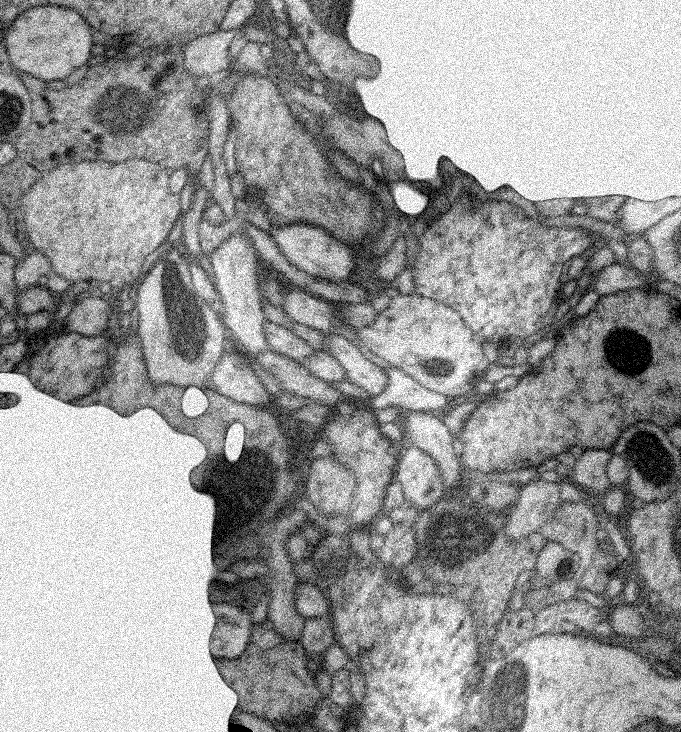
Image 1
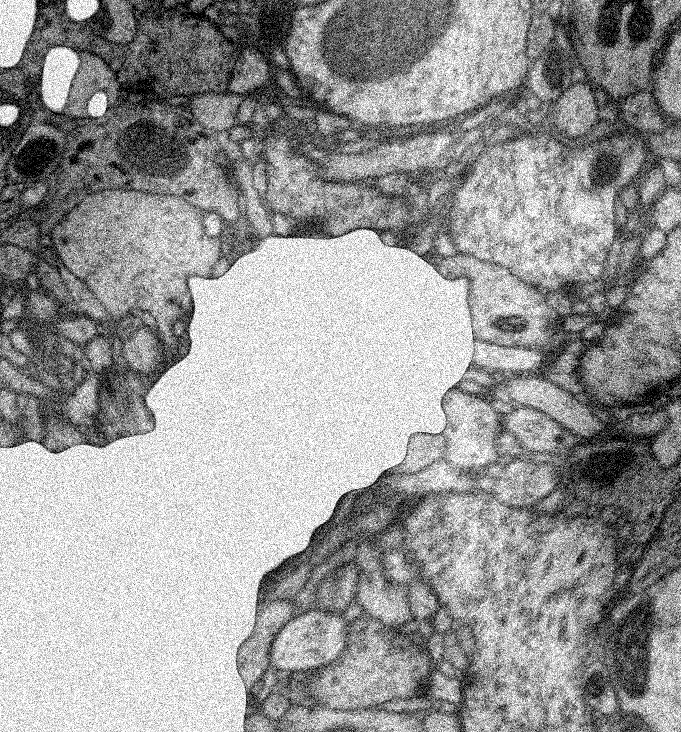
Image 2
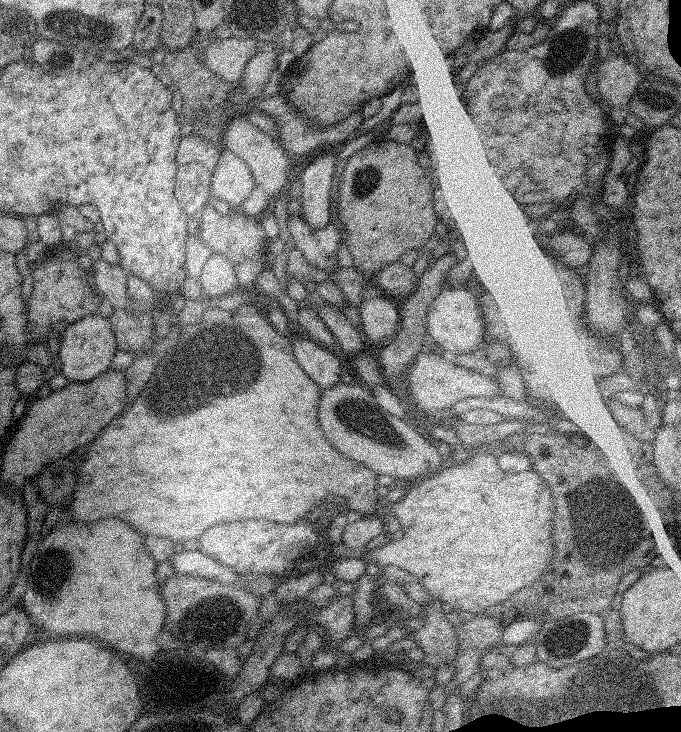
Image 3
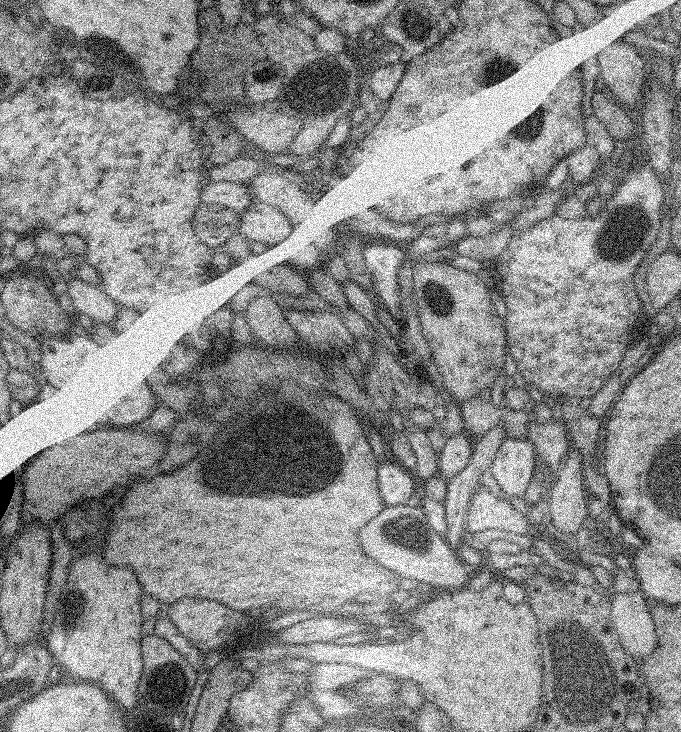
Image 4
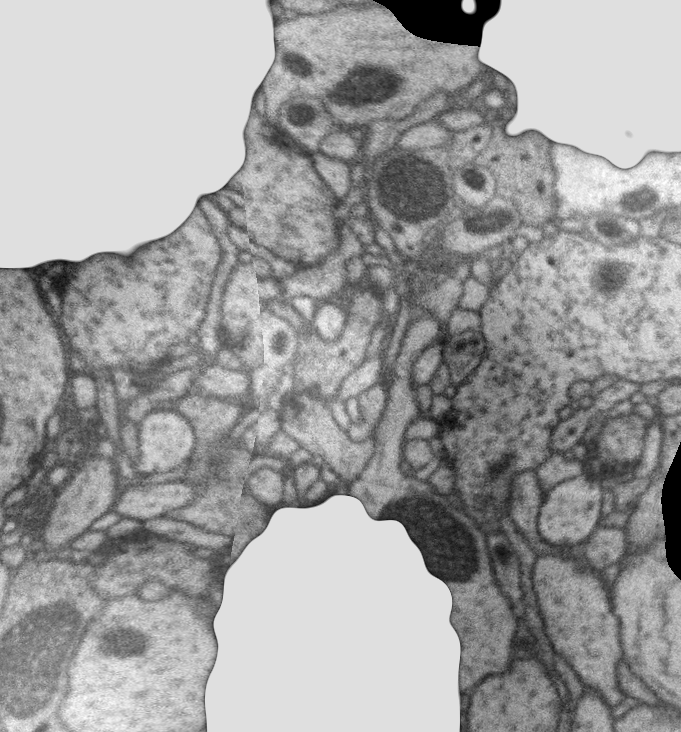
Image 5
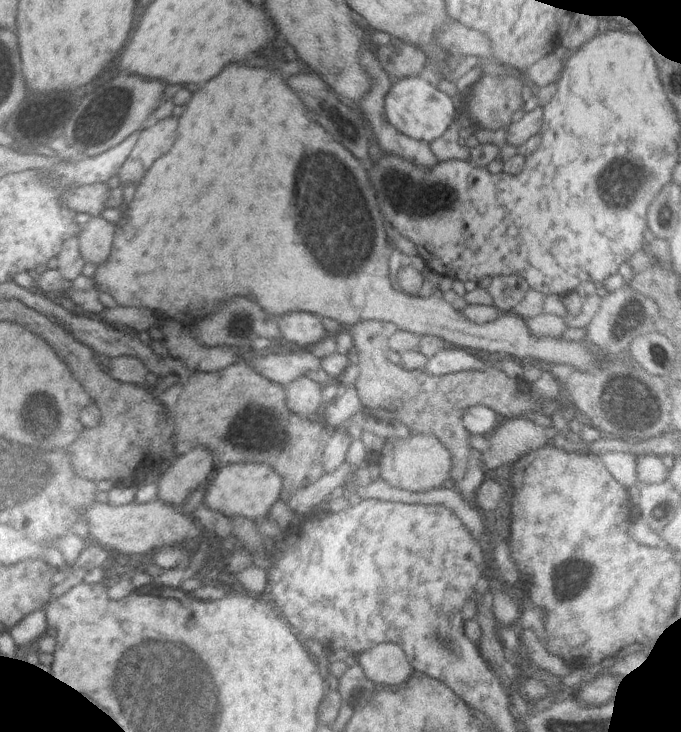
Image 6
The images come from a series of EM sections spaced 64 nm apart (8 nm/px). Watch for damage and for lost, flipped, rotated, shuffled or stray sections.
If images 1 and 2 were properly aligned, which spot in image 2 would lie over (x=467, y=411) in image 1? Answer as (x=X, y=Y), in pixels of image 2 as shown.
(x=565, y=362)

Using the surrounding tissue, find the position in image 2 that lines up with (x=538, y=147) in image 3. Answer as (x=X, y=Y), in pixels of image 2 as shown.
(x=511, y=212)

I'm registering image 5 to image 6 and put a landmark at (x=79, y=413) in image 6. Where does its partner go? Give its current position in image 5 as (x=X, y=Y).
(x=150, y=607)

